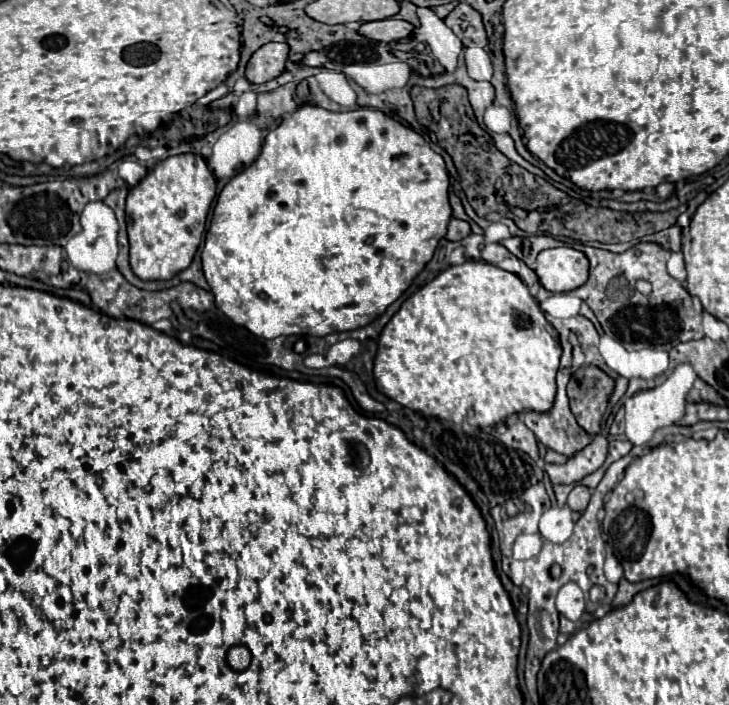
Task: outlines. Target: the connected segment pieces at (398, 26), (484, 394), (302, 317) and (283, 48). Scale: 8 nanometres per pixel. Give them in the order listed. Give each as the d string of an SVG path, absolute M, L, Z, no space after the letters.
M381 19L381 21L369 21L359 27L359 35L373 39L373 41L399 41L405 39L413 33L413 25L409 21L399 21L399 19Z
M467 259L461 265L451 265L439 275L435 275L429 283L425 283L421 289L417 289L411 297L407 297L399 311L391 317L391 321L383 327L379 339L377 339L377 355L375 355L373 374L378 389L393 401L401 403L403 407L409 407L413 411L423 413L425 417L439 417L443 421L469 421L471 425L477 427L493 427L501 423L505 417L523 411L523 409L535 409L535 411L549 411L555 399L555 375L559 369L559 357L561 357L561 345L559 345L559 335L555 327L545 319L539 303L535 297L529 293L529 289L523 285L523 281L509 271L503 271L491 263L485 261L473 261Z
M305 103L295 113L283 117L281 125L265 137L259 157L241 173L237 173L219 193L211 225L205 233L205 247L201 253L205 279L215 295L215 305L237 325L249 329L257 337L275 339L279 335L315 335L323 337L335 331L353 331L375 321L415 279L415 275L433 257L439 239L445 237L451 221L451 205L447 197L449 175L445 161L435 153L427 141L411 127L385 115L379 109L359 107L353 111L333 113L319 105Z
M267 43L259 47L245 67L245 77L251 83L265 83L283 73L287 63L287 43Z

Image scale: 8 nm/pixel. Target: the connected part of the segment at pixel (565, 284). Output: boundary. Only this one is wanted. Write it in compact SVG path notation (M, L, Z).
M573 247L545 249L537 255L535 273L541 285L553 293L573 291L585 285L589 275L589 261L585 253Z

